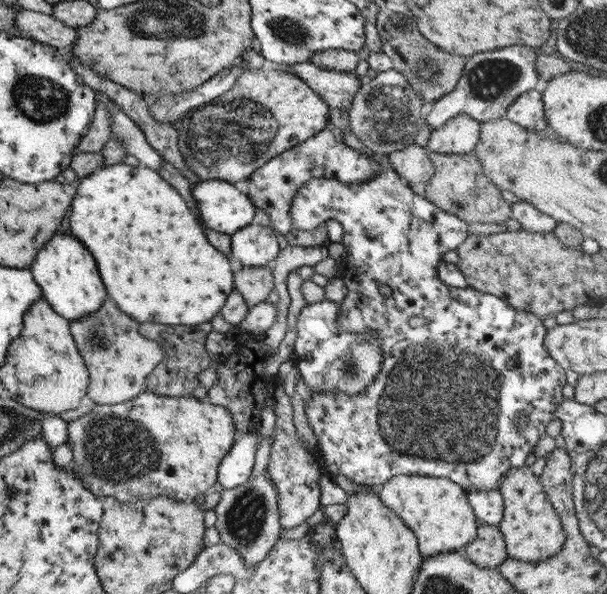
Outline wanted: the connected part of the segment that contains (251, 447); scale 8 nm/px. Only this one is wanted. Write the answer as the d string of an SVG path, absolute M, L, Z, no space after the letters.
M252 429L240 435L224 455L216 471L217 482L224 490L245 484L249 479L258 441L257 429Z

